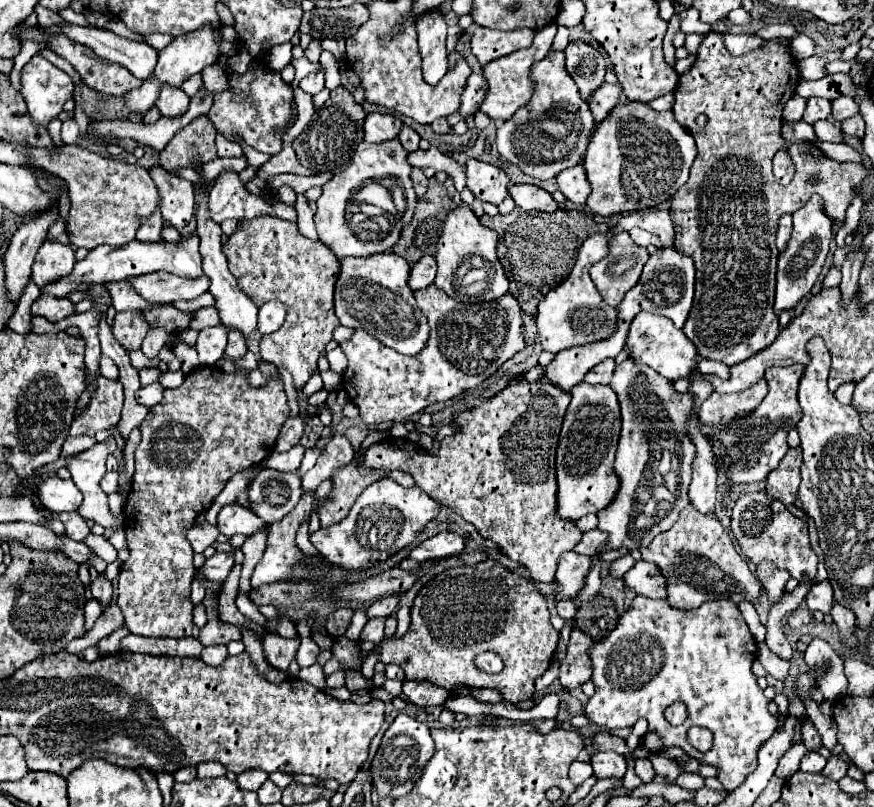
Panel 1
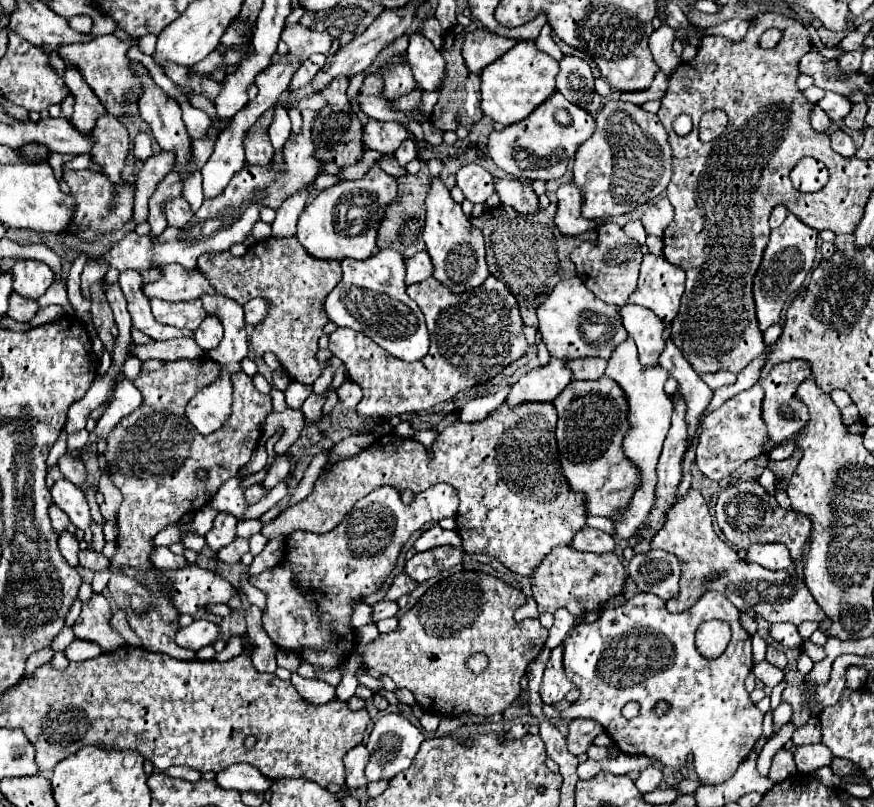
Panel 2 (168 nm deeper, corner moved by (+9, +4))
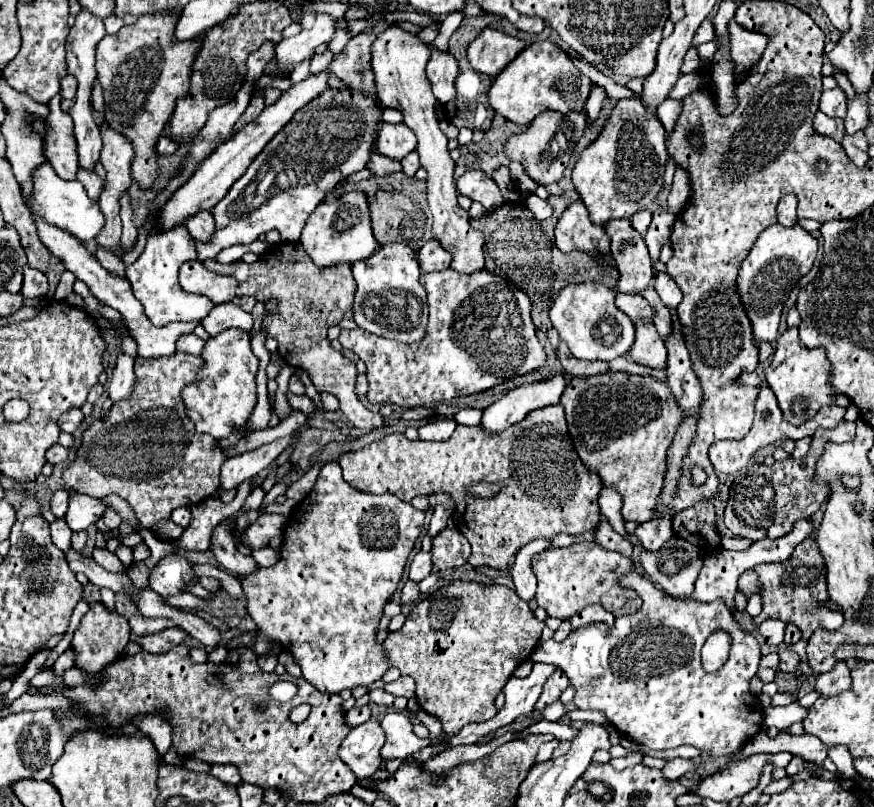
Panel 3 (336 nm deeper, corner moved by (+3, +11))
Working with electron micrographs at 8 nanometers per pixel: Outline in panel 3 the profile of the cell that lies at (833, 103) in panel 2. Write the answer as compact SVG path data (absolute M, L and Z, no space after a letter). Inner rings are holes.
M841 88L823 90L819 110L831 118L843 118L847 114L847 96Z

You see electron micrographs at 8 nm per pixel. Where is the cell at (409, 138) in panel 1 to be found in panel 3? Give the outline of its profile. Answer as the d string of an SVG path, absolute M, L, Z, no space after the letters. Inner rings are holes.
M417 152L407 154L407 156L401 160L401 166L403 166L403 172L405 172L407 176L415 176L415 172L419 170L419 154L417 154Z

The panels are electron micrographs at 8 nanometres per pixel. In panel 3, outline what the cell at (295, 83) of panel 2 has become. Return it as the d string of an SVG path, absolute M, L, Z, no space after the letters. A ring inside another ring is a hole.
M325 50L323 54L315 54L311 58L311 74L319 74L319 72L327 70L331 60L333 60L333 52L331 50Z

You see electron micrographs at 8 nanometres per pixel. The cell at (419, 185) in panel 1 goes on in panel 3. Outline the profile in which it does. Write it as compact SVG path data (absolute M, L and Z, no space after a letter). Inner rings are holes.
M363 32L353 36L341 54L329 64L329 70L339 76L343 82L349 82L351 88L363 88L371 96L375 96L373 72L369 68L371 60L371 44L375 40L373 32Z

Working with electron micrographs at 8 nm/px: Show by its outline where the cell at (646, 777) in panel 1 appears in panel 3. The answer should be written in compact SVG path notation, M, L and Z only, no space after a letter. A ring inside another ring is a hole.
M675 758L675 760L669 760L667 766L663 768L663 774L667 776L667 780L679 780L683 778L685 774L689 772L695 772L697 770L697 764L693 760L685 760L685 758Z

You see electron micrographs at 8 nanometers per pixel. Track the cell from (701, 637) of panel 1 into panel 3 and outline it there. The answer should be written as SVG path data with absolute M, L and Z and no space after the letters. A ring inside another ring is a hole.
M635 568L619 578L623 588L633 588L643 598L643 608L635 614L615 618L615 626L589 624L571 632L567 640L555 642L539 640L531 652L531 662L555 664L575 686L575 706L579 710L601 710L613 722L613 726L629 740L643 744L651 750L669 750L681 744L691 744L701 752L711 756L727 756L737 752L745 742L749 742L763 724L763 710L759 700L749 692L749 682L759 668L759 644L757 640L743 632L733 620L731 610L719 602L703 604L697 600L673 600L667 598L663 590L655 588L645 576ZM725 630L733 640L733 654L715 674L707 674L701 666L701 648L705 640L715 632Z

